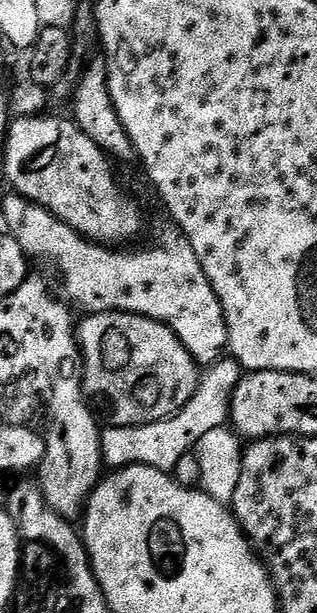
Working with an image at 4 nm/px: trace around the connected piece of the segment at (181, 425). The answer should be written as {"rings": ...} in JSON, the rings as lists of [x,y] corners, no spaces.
{"rings":[[[222,358],[208,365],[200,373],[195,394],[174,416],[163,418],[143,426],[126,428],[101,428],[101,458],[109,470],[127,468],[130,464],[142,464],[157,468],[161,472],[172,473],[173,467],[183,458],[183,454],[193,452],[199,438],[216,428],[226,427],[229,420],[229,403],[235,386],[241,381],[243,369],[236,360]]]}

